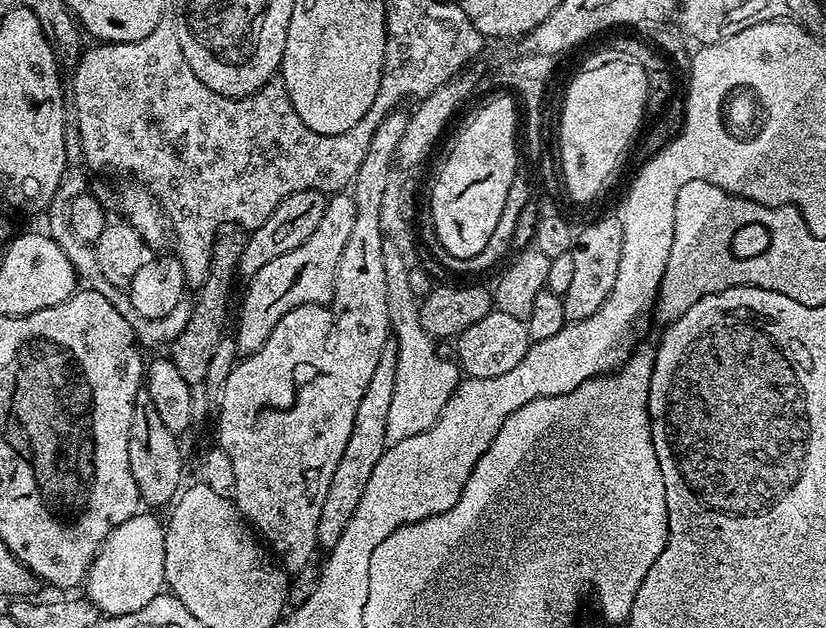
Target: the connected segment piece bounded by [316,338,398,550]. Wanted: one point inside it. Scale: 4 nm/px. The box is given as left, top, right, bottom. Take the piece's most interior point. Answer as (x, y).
(367, 442)

